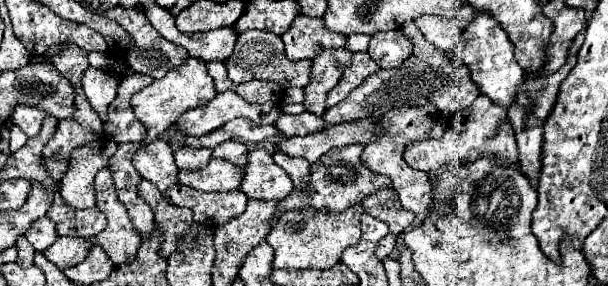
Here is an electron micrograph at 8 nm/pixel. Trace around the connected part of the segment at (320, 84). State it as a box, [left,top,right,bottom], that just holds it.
[305,47,353,115]

